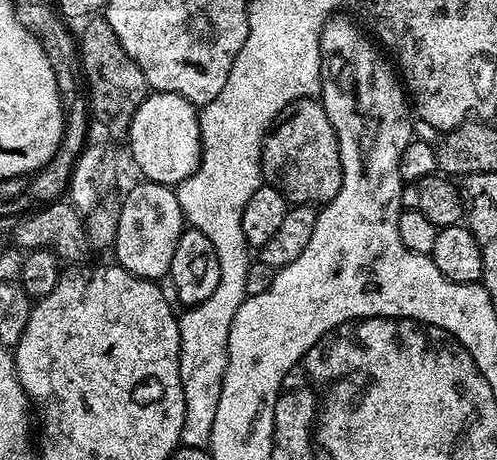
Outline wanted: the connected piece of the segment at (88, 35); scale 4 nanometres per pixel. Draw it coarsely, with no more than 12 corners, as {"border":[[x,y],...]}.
{"border":[[115,29],[79,31],[87,103],[124,140],[149,82]]}

